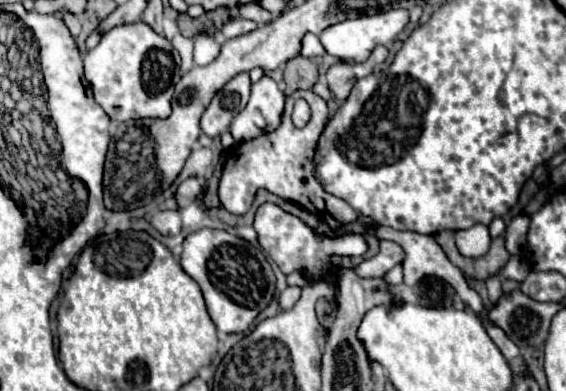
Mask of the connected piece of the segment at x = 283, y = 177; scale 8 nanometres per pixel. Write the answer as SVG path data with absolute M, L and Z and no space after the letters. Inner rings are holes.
M311 89L298 90L286 98L281 123L276 131L270 131L266 135L260 135L250 141L238 143L222 171L220 179L220 201L224 209L228 209L234 215L244 215L252 207L252 201L256 197L258 189L268 189L270 193L292 201L300 205L302 209L318 215L332 233L340 231L348 223L360 223L360 213L354 211L344 199L334 197L332 193L326 193L318 179L314 177L314 153L318 147L318 139L329 120L327 102L316 95ZM296 99L304 99L310 106L310 121L306 127L298 129L292 124L292 106Z

